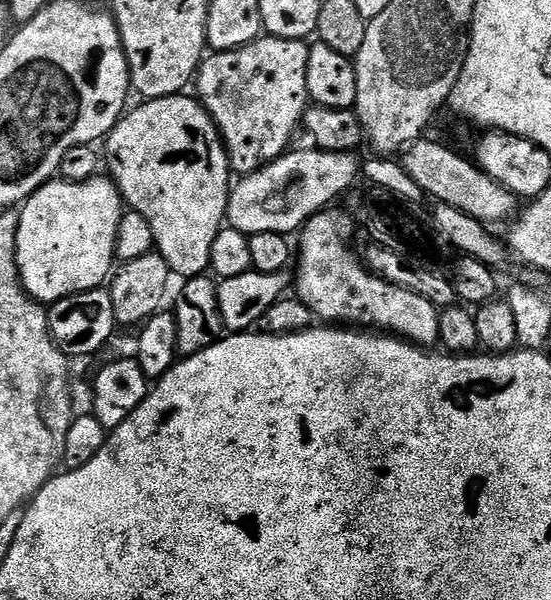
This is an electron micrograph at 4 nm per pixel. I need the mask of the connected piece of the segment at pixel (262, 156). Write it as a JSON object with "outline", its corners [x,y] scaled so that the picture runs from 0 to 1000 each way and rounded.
{"outline":[[[472,60],[465,70],[445,73],[428,83],[399,83],[383,87],[370,95],[361,107],[361,120],[350,132],[352,148],[361,148],[358,155],[359,168],[367,170],[376,182],[377,190],[390,203],[390,212],[397,215],[397,223],[405,228],[405,245],[412,248],[412,263],[419,268],[419,282],[428,292],[456,290],[463,283],[485,277],[492,270],[499,270],[515,257],[523,255],[525,245],[530,242],[528,228],[535,223],[535,215],[543,217],[552,185],[559,182],[561,165],[557,162],[557,122],[561,120],[561,87],[564,77],[550,67],[525,67],[523,63],[494,63],[490,60]]]}

